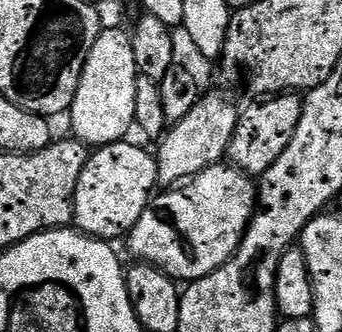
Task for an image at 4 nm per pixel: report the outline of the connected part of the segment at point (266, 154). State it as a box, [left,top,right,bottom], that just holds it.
[227,92,303,176]

